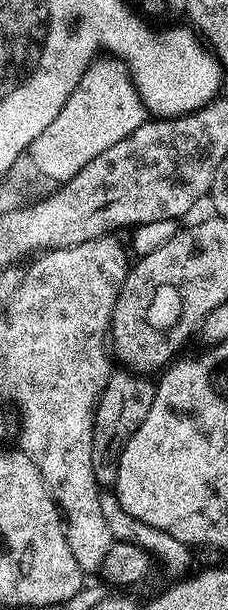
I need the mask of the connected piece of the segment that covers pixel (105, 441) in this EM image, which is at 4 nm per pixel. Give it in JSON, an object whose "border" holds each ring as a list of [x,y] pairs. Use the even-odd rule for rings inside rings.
{"border":[[[133,369],[114,370],[97,405],[93,408],[93,440],[91,441],[91,461],[95,469],[95,477],[102,485],[113,485],[117,482],[117,462],[125,442],[133,435],[133,431],[151,413],[151,405],[157,392],[154,380]]]}

